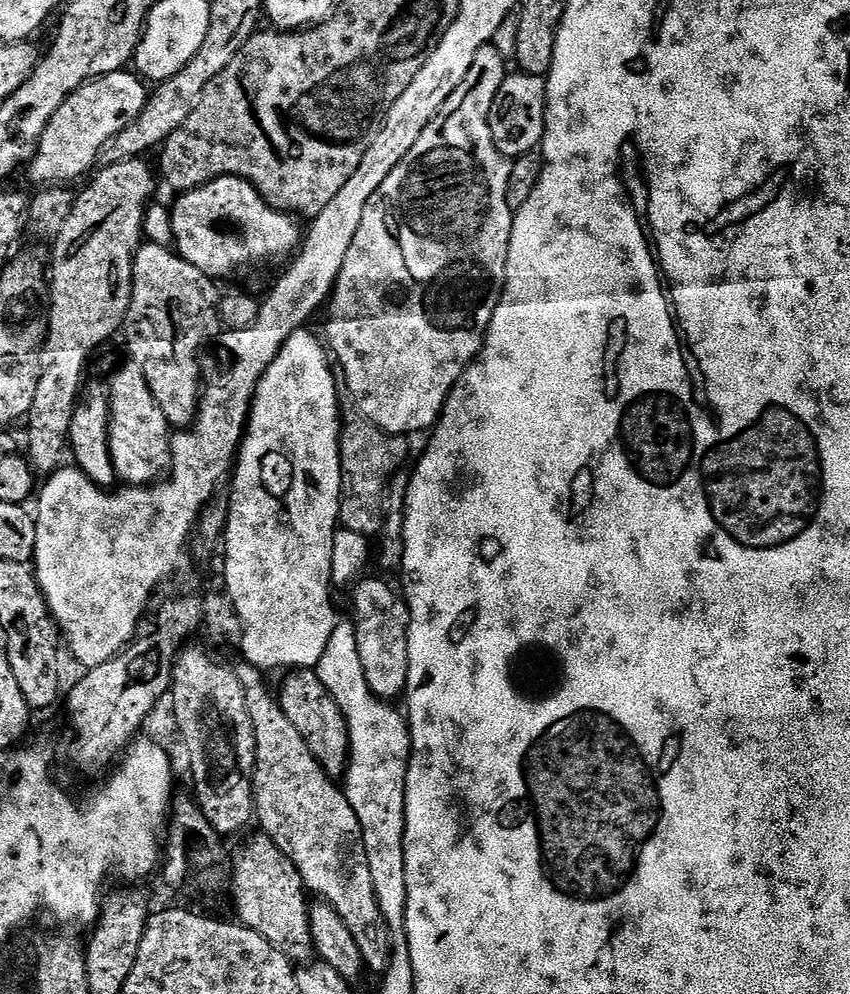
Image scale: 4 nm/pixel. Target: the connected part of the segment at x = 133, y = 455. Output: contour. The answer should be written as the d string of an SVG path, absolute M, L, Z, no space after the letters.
M125 362L113 374L106 395L110 409L108 445L117 481L133 488L157 483L172 467L173 433L166 414L162 414L162 406L154 402L154 394L146 386L146 374L142 374L137 364Z

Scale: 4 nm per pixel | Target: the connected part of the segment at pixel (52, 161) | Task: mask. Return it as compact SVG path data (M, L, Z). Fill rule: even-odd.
M132 70L99 76L97 80L82 85L77 92L70 94L70 98L66 98L66 102L62 102L62 106L58 106L58 114L50 118L36 157L26 168L29 182L40 184L36 186L64 186L67 180L87 177L97 167L104 149L118 134L122 134L122 130L126 130L126 126L140 117L149 95L149 85Z

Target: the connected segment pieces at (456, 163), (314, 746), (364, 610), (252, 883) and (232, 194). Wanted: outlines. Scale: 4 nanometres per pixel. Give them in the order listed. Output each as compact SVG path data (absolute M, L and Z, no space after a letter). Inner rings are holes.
M493 46L478 50L478 54L474 57L474 66L470 66L470 74L466 74L466 78L462 78L462 86L458 86L458 90L454 90L454 94L450 94L450 98L446 98L446 102L442 106L442 110L428 123L426 130L422 130L422 138L418 138L418 142L414 142L414 150L410 150L410 154L406 154L406 158L402 158L402 162L398 162L398 166L394 166L394 170L390 170L390 178L386 178L386 182L382 182L382 186L378 186L378 190L374 194L374 198L370 198L370 202L366 206L366 214L362 214L362 226L358 226L358 234L354 234L354 242L350 246L350 251L346 254L346 262L342 262L342 270L338 274L336 284L332 287L330 303L326 308L326 313L328 312L327 347L330 349L335 363L340 364L342 366L342 370L345 371L346 392L349 392L349 394L352 395L353 402L360 407L357 408L359 415L367 419L374 427L390 435L404 436L405 434L411 434L410 432L424 431L427 433L429 429L435 425L436 421L440 419L440 415L444 412L444 404L448 401L448 395L452 393L452 387L460 381L462 374L467 370L467 368L469 368L473 360L479 356L480 351L483 350L484 333L488 331L490 318L494 318L494 310L498 306L500 296L504 293L506 262L508 261L508 247L510 246L512 218L514 215L513 205L508 205L508 183L512 180L513 161L509 159L509 157L503 156L494 146L494 138L490 138L490 110L494 106L494 98L498 94L498 90L502 86L502 82L506 75L506 69L504 69L504 66L506 66L505 58Z
M297 668L284 684L284 689L278 692L280 709L286 718L290 718L294 730L302 734L306 746L310 746L310 754L333 778L343 777L348 771L348 755L350 754L350 730L346 726L346 718L342 710L338 710L338 702L330 698L330 690L319 680L317 673L310 668Z
M361 579L355 585L352 604L356 607L354 623L357 646L366 682L379 700L396 702L405 695L408 687L408 627L410 610L408 602L384 580Z
M256 834L237 856L235 853L230 864L231 896L236 903L235 919L239 923L262 934L270 946L286 954L286 958L297 965L303 966L313 959L309 893L294 862L290 862L290 858L286 858L268 836Z
M223 176L201 188L191 188L177 195L170 211L175 251L190 266L198 266L202 274L213 278L232 276L239 268L267 260L287 261L302 243L302 228L296 225L299 223L288 213L272 208L241 176Z

